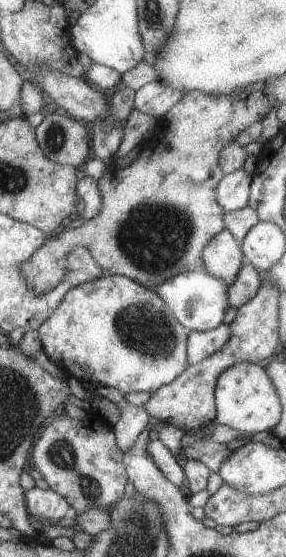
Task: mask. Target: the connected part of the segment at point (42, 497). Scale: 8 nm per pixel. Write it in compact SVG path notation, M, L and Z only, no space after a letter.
M35 486L27 492L27 507L33 518L40 522L43 520L60 522L72 512L71 506L61 494L52 489L42 490Z

